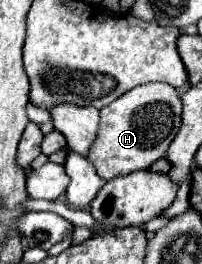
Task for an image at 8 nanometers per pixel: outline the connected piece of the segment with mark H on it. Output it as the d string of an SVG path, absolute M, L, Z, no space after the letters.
M148 83L130 89L104 109L100 109L100 125L96 141L86 159L96 167L98 175L110 181L116 175L128 175L138 169L148 169L156 159L166 155L180 129L180 93L164 83Z

